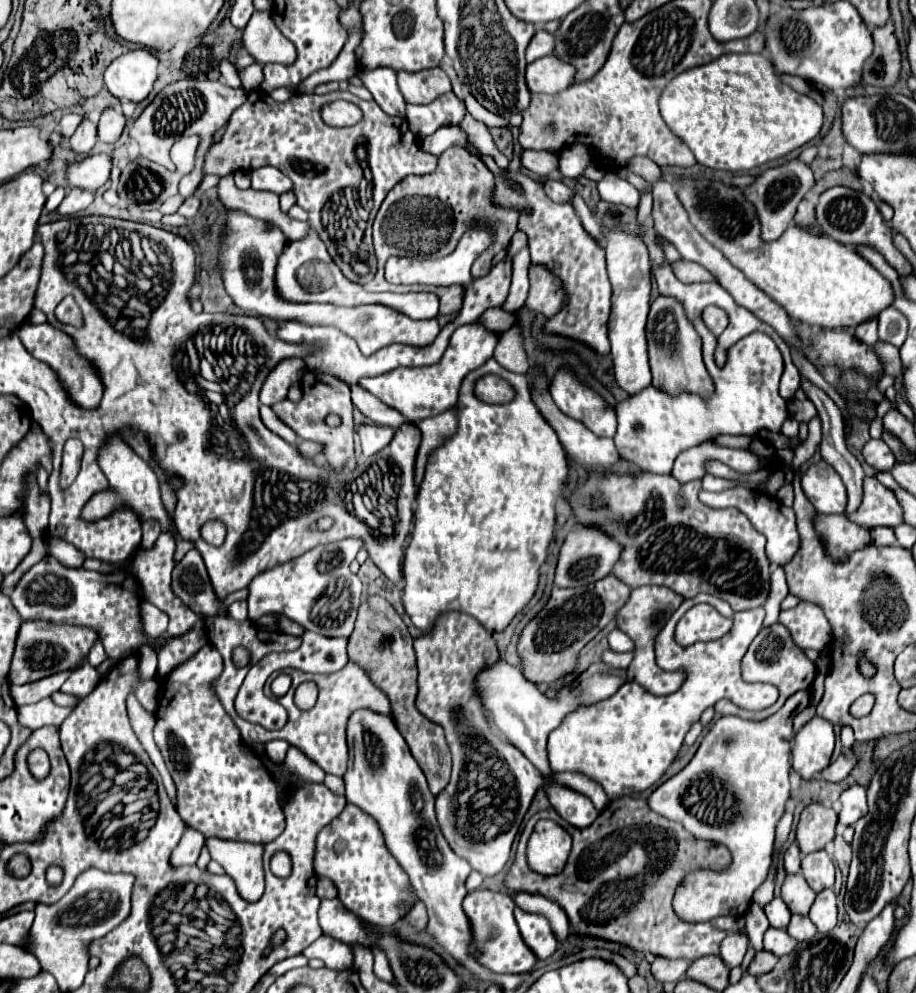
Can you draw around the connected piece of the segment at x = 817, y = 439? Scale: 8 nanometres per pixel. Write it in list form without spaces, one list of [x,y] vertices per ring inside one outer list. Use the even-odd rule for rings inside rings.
[[[815,417],[809,423],[809,437],[793,453],[793,461],[791,461],[793,469],[799,469],[807,459],[811,459],[815,455],[819,443],[821,443],[821,425],[819,425],[819,417]]]

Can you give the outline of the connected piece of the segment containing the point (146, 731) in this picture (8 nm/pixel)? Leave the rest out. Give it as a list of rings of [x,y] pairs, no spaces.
[[[133,694],[128,696],[126,703],[131,725],[133,725],[133,729],[135,729],[137,737],[139,737],[139,741],[143,743],[145,751],[149,753],[151,761],[153,761],[155,767],[159,769],[169,799],[173,801],[173,805],[177,805],[177,787],[175,787],[173,777],[171,777],[171,773],[169,773],[169,769],[167,769],[167,765],[165,765],[165,761],[163,761],[163,757],[161,757],[161,751],[159,751],[159,747],[157,747],[157,743],[155,743],[155,739],[153,739],[153,727],[155,727],[156,720],[155,715],[147,713],[147,711],[139,705],[139,701],[133,697]]]

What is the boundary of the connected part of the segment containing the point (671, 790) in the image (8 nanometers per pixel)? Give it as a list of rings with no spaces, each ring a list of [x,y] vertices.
[[[799,691],[775,715],[763,721],[721,717],[705,735],[691,763],[651,793],[649,805],[655,813],[683,823],[697,839],[709,839],[729,847],[737,859],[737,865],[727,869],[727,873],[709,871],[709,877],[693,879],[699,891],[685,895],[685,899],[675,899],[675,911],[681,919],[703,923],[729,915],[735,909],[741,917],[747,913],[755,889],[767,879],[775,827],[789,799],[789,757],[795,735],[793,717],[807,703],[809,691]]]

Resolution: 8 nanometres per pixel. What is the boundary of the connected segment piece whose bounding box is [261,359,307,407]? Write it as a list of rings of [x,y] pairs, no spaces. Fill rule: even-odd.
[[[287,359],[279,363],[263,383],[261,389],[261,403],[263,405],[275,405],[283,399],[287,399],[289,387],[301,383],[301,375],[307,371],[307,365],[301,359]]]

